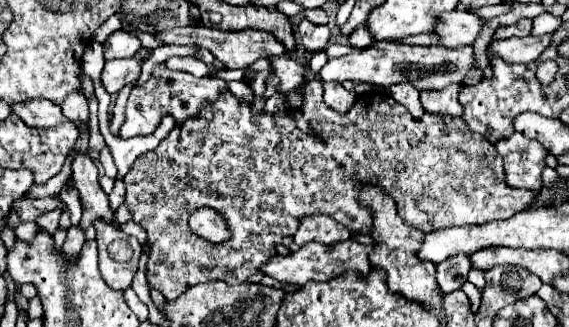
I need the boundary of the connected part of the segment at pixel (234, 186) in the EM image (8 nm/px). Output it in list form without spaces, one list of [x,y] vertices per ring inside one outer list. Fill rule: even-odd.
[[[311,81],[305,99],[303,115],[319,137],[301,133],[291,113],[251,113],[251,107],[239,101],[233,93],[223,93],[213,105],[201,111],[201,117],[177,125],[155,151],[145,153],[125,175],[127,197],[125,205],[133,213],[133,221],[147,231],[151,255],[147,263],[147,279],[151,289],[159,289],[167,301],[175,301],[185,289],[223,279],[229,285],[245,283],[259,267],[275,255],[275,243],[293,235],[301,217],[321,213],[329,215],[353,233],[369,233],[371,213],[357,203],[359,185],[377,185],[385,189],[397,203],[397,213],[411,227],[431,233],[433,229],[455,225],[481,225],[495,219],[509,219],[521,209],[535,203],[539,191],[511,189],[505,183],[503,159],[493,143],[473,133],[461,117],[429,115],[429,125],[411,117],[411,113],[393,101],[387,93],[361,95],[349,113],[339,115],[323,103],[323,85]],[[199,207],[217,209],[229,229],[231,239],[219,245],[199,239],[189,229],[189,215]]]

